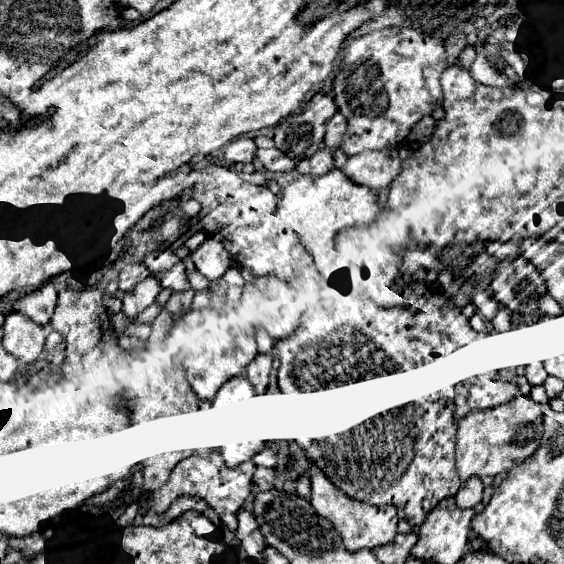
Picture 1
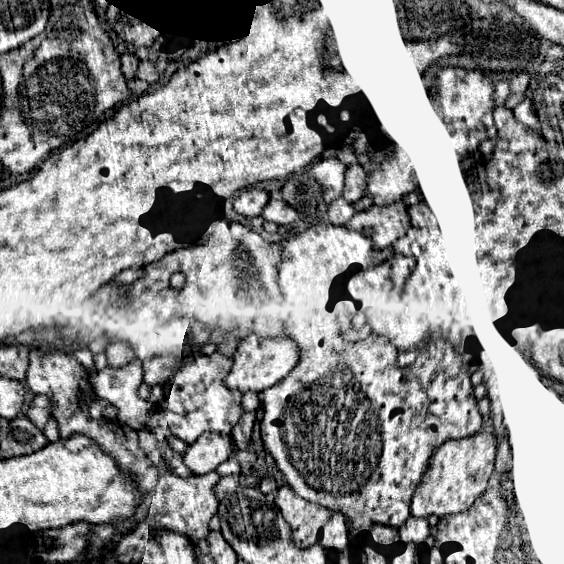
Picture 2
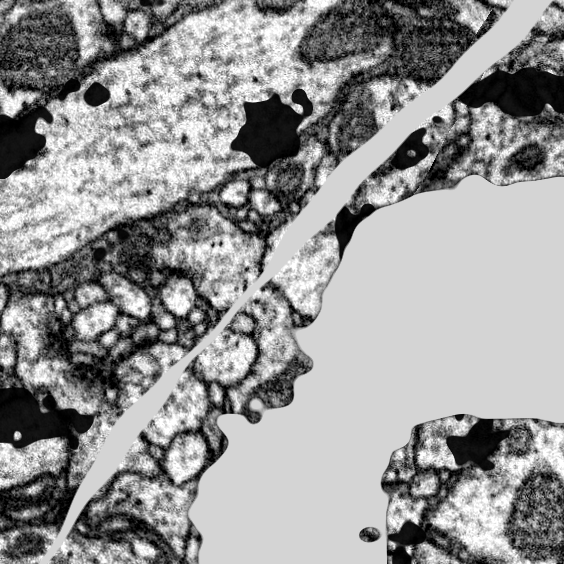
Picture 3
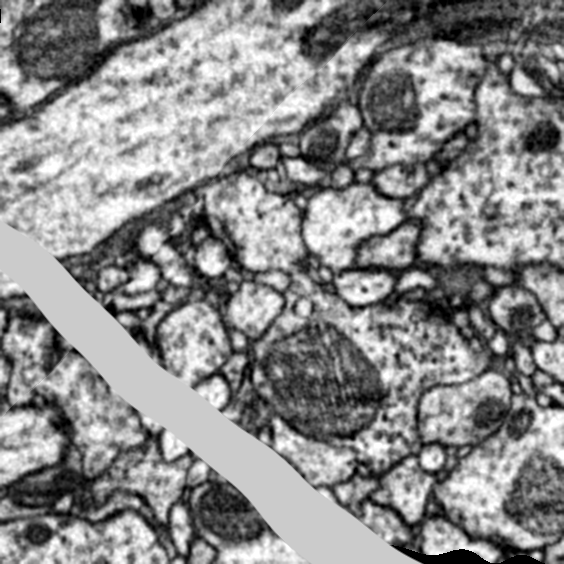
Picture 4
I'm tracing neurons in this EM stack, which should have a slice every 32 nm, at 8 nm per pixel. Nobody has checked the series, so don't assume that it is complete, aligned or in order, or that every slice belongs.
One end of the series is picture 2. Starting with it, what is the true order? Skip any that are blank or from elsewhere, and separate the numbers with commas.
2, 3, 1, 4

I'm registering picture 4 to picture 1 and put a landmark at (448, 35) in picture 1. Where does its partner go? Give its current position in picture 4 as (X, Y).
(485, 44)

